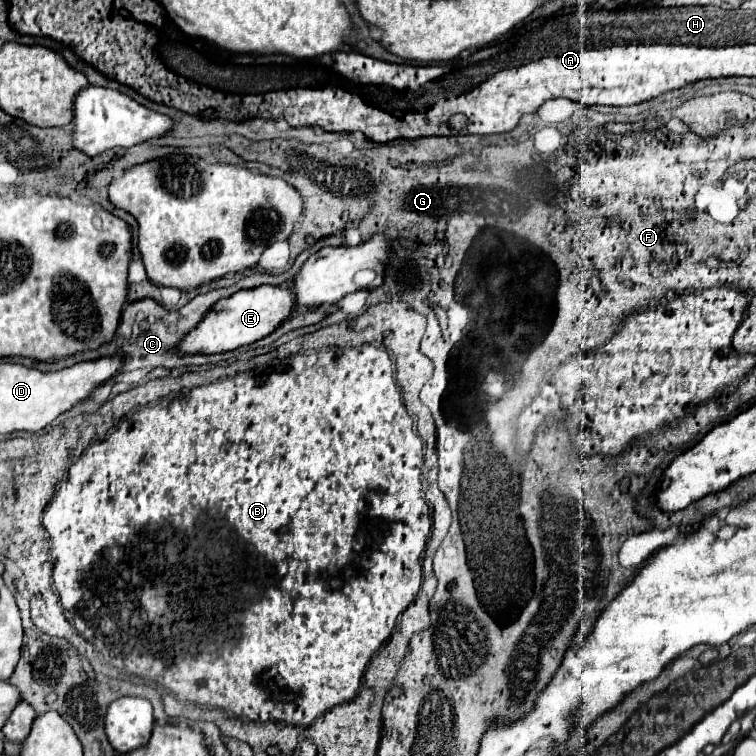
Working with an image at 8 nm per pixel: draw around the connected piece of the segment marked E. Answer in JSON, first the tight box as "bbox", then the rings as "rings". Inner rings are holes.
{"bbox":[176,285,294,355],"rings":[[[264,285],[258,289],[246,289],[234,293],[230,299],[220,299],[214,305],[214,311],[190,331],[190,335],[182,337],[182,343],[178,343],[176,353],[178,355],[214,355],[214,353],[224,353],[232,351],[242,345],[250,345],[266,335],[270,335],[282,321],[284,317],[292,311],[294,307],[294,293],[290,287],[274,287],[274,285]]]}

